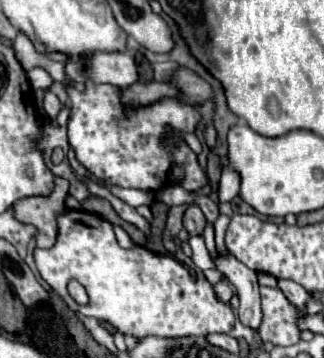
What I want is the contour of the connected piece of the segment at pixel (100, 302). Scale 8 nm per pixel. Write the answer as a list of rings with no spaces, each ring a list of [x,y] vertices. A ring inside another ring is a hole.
[[[68,210],[58,216],[58,238],[56,244],[48,250],[36,248],[34,260],[42,278],[52,286],[56,294],[64,298],[64,302],[84,316],[94,316],[98,320],[110,322],[122,334],[132,334],[136,338],[160,336],[160,338],[182,338],[182,336],[206,336],[206,334],[226,334],[234,328],[234,312],[228,304],[220,302],[212,290],[212,284],[206,278],[192,278],[188,268],[172,258],[170,254],[154,254],[144,246],[120,248],[116,242],[112,224],[80,210]],[[70,280],[78,280],[90,298],[86,306],[80,306],[72,300],[66,286]]]

